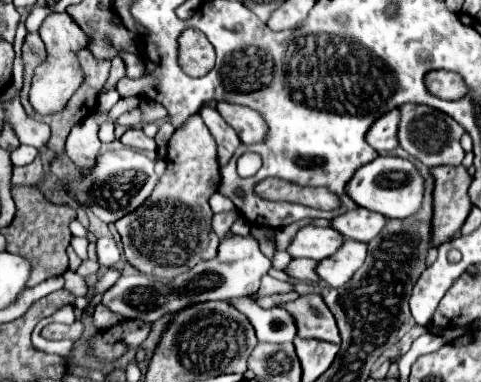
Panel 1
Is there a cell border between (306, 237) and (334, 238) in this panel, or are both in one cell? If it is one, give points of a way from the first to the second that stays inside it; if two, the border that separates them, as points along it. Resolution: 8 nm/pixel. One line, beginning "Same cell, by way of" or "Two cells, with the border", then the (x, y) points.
Same cell, by way of (321, 239)

